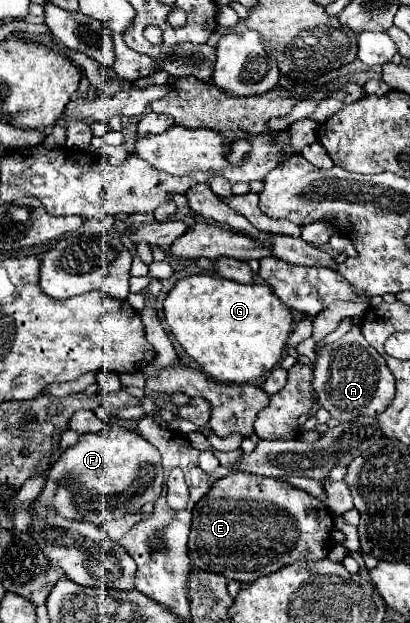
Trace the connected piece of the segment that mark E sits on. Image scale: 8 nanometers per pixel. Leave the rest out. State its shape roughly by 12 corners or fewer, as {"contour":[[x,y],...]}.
{"contour":[[229,473],[195,505],[189,559],[251,583],[325,559],[333,517]]}

